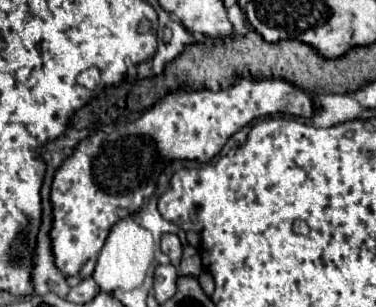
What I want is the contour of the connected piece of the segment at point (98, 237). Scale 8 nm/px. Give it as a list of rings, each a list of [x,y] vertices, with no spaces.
[[[234,77],[234,83],[220,91],[178,89],[178,93],[166,93],[136,119],[116,125],[108,133],[96,129],[82,139],[54,173],[50,189],[52,227],[48,237],[58,271],[78,279],[90,277],[108,231],[114,223],[142,209],[144,201],[154,193],[156,177],[166,163],[178,159],[206,163],[252,119],[276,113],[314,117],[318,113],[314,93],[284,79]]]

